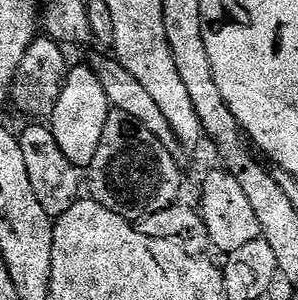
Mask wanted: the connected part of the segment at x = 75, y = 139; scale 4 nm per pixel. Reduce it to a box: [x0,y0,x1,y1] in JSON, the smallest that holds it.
[48,65,108,168]

